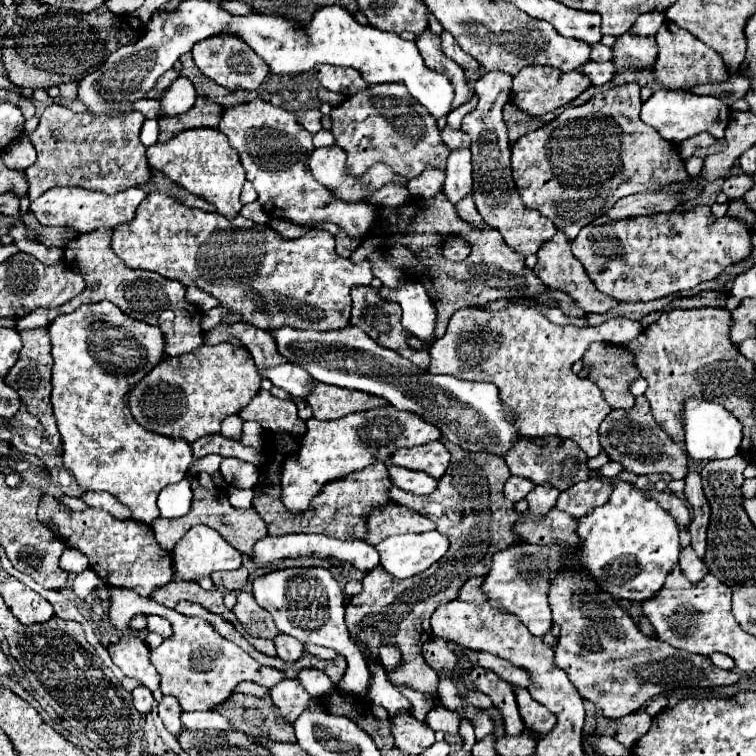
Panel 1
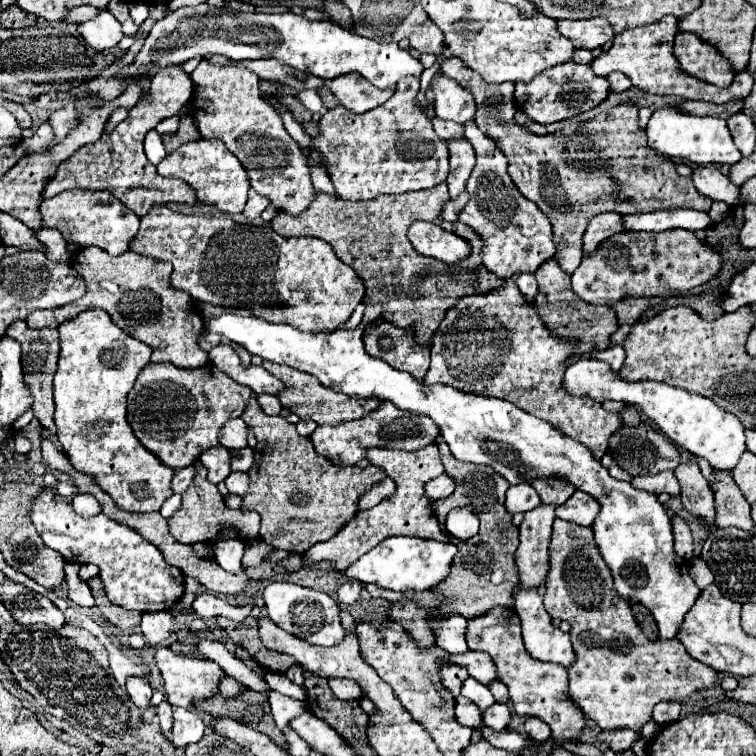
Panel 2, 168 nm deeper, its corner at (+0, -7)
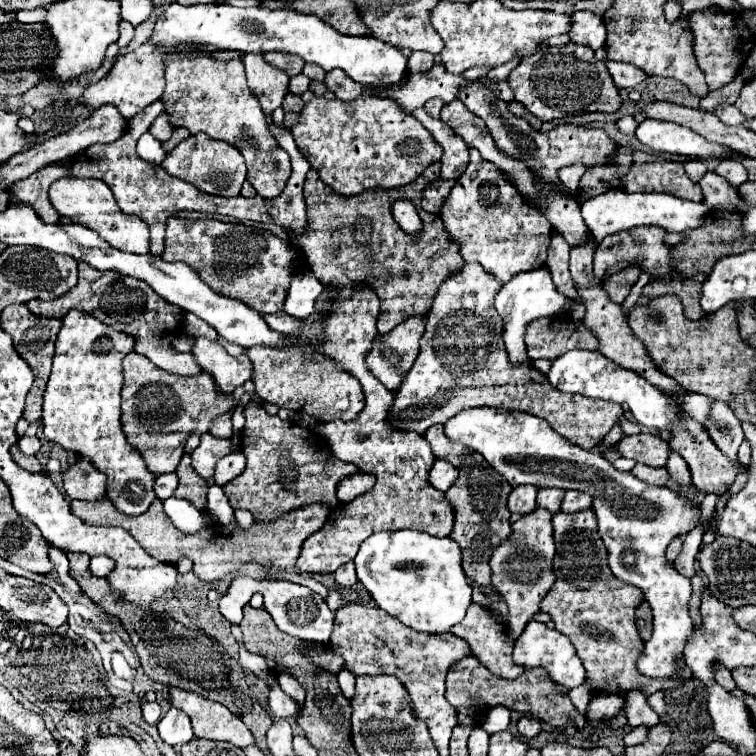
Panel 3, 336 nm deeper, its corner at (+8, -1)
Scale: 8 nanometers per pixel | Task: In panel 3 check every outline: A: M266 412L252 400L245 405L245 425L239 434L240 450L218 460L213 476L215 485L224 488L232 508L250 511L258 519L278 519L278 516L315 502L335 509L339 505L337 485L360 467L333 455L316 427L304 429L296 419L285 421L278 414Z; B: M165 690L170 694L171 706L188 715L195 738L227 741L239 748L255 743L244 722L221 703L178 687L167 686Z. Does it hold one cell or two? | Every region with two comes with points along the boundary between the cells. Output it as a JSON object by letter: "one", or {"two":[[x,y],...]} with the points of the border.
{"A":{"two":[[240,450],[245,457],[245,466],[224,487]]},"B":"one"}

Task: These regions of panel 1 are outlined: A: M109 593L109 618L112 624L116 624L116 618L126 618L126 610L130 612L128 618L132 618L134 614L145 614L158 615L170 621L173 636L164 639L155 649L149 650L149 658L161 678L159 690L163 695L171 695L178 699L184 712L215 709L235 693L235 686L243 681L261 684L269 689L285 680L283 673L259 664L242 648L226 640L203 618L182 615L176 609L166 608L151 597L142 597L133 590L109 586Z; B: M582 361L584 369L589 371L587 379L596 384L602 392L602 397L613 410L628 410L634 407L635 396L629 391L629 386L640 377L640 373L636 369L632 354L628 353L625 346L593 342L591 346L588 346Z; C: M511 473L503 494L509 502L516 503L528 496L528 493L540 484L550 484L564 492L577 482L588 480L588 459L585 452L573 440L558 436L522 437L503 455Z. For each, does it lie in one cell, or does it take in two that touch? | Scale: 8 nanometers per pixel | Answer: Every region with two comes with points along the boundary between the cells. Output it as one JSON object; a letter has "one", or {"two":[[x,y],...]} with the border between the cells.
{"A":"one","B":"one","C":{"two":[[511,475],[526,477],[537,484]]}}

